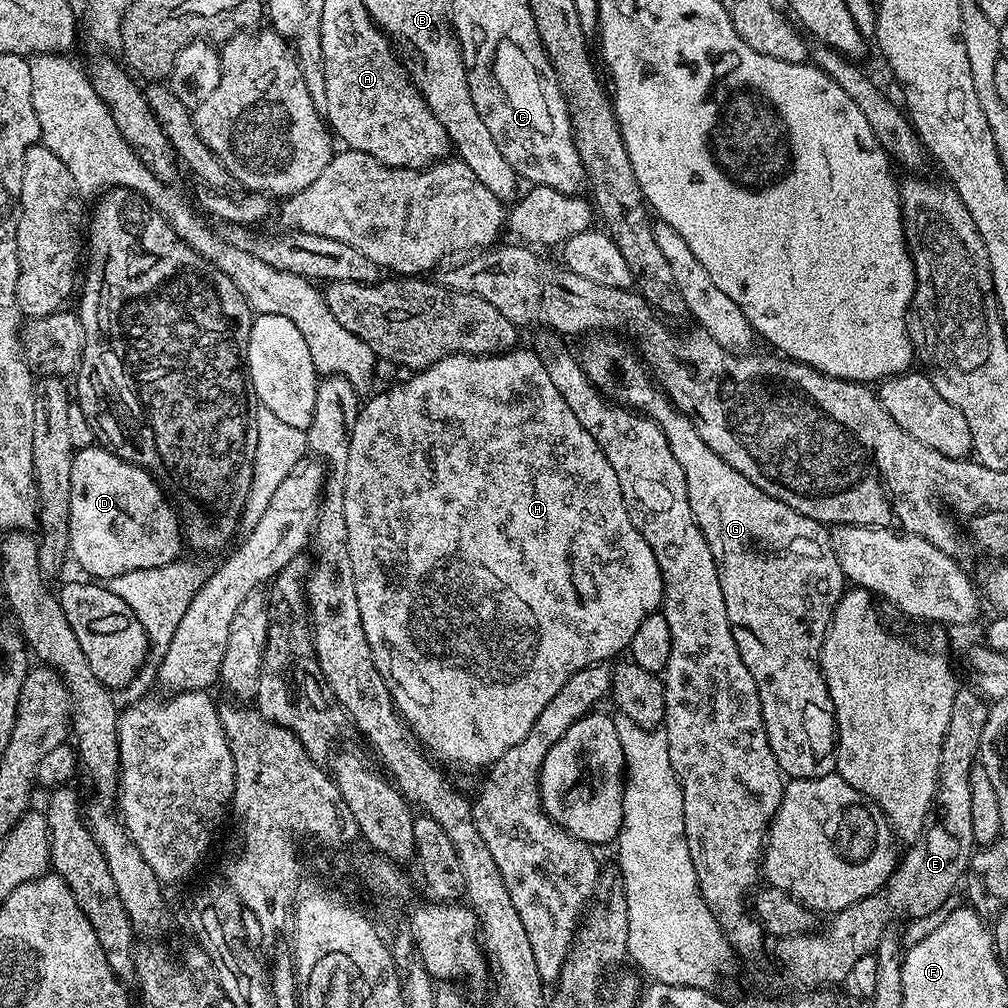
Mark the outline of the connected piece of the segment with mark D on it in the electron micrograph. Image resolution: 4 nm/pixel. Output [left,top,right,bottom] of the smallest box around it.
[68,446,182,582]

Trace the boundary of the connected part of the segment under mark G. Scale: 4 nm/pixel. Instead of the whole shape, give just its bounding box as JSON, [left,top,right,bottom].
[578,334,846,780]

